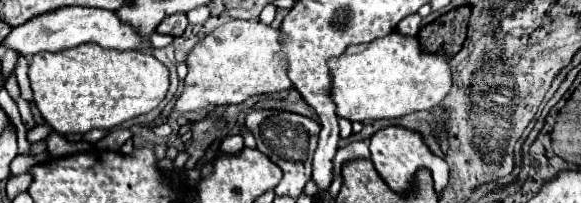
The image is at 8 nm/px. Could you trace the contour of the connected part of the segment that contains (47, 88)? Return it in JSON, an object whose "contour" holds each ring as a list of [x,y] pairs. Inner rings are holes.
{"contour":[[[95,43],[59,53],[37,53],[29,63],[35,105],[57,133],[113,129],[127,119],[155,109],[169,89],[169,69],[149,53],[109,51]]]}

